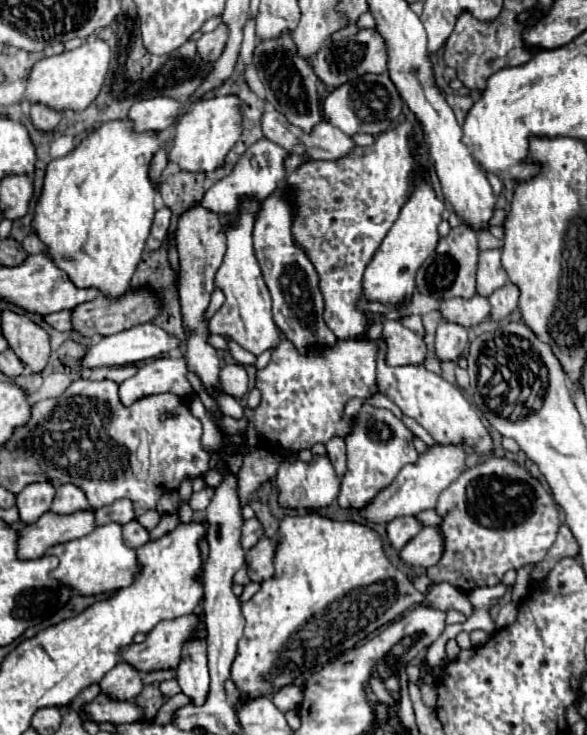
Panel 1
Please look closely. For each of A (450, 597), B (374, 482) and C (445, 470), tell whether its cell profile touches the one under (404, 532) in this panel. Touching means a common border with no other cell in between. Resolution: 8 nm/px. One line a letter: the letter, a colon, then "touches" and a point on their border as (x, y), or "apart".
A: apart
B: apart
C: touches (400, 517)

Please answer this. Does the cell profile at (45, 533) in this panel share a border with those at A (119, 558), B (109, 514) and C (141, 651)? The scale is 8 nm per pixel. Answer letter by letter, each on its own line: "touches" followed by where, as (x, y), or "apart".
A: touches (70, 540)
B: touches (94, 519)
C: apart

